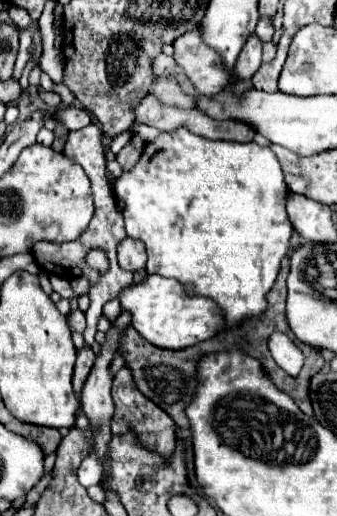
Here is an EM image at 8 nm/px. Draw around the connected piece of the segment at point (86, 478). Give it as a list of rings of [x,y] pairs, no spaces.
[[[90,451],[90,455],[78,467],[78,481],[84,487],[90,487],[98,485],[100,479],[102,479],[102,463],[98,463],[98,459],[94,459],[94,451]]]

